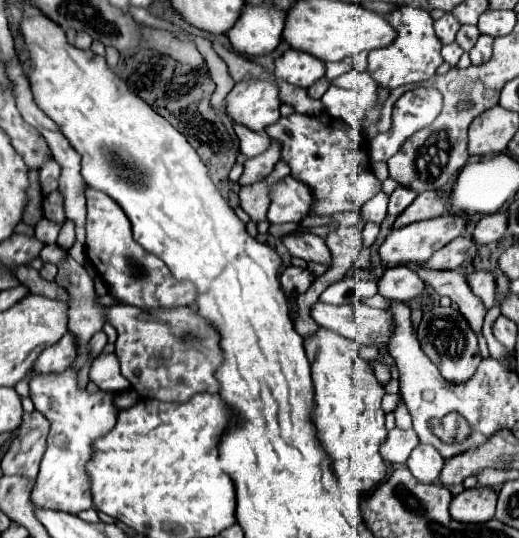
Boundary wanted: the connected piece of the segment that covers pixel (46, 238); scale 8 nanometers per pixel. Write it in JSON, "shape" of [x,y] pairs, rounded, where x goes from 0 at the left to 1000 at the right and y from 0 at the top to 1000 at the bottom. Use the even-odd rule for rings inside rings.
{"shape":[[[81,405],[67,418],[67,439],[85,454],[108,452],[119,420],[121,414],[104,414],[89,405]]]}

